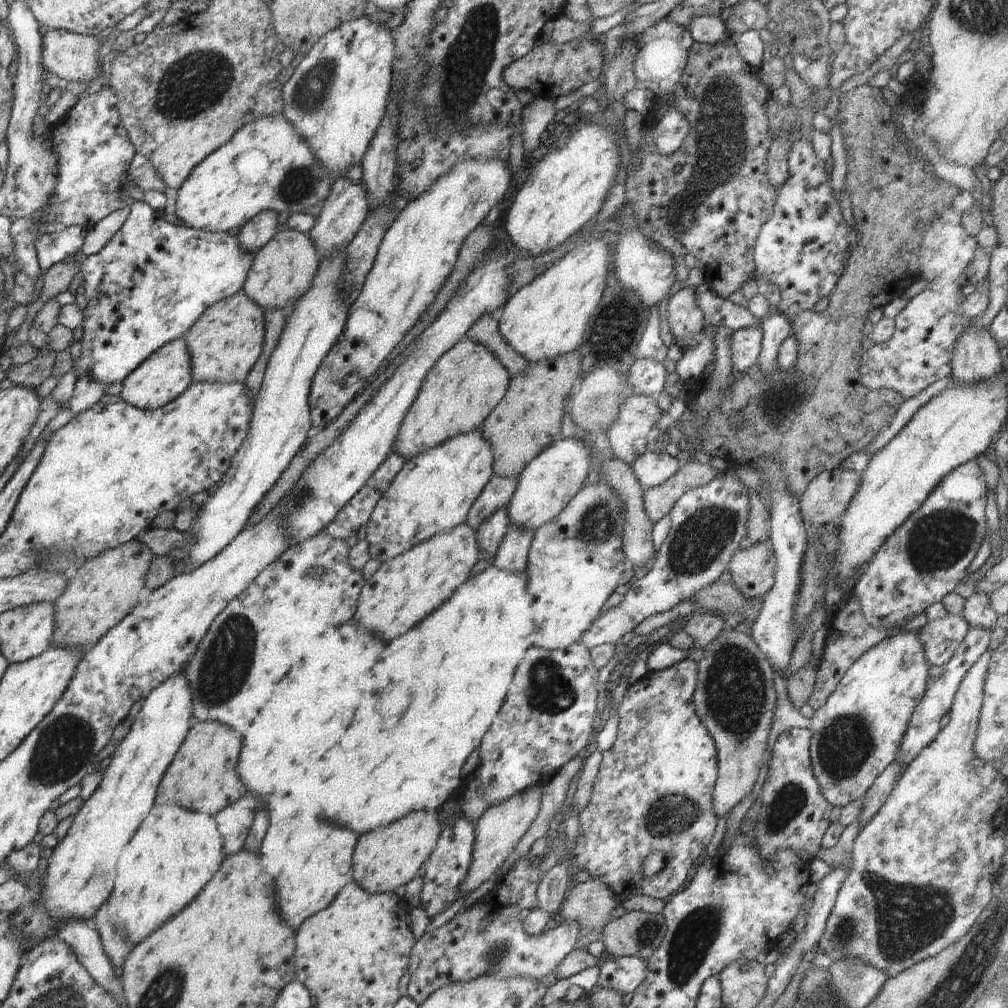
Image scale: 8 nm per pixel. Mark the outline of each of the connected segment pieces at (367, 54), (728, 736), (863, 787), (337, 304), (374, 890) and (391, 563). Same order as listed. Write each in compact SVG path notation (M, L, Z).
M365 16L351 20L322 35L295 67L290 79L281 87L283 115L312 149L318 162L334 175L336 181L347 178L345 174L350 167L361 166L370 141L384 118L392 90L394 49L392 32L384 23L376 24L366 20Z
M734 628L723 630L704 648L704 658L697 662L693 705L717 750L713 809L718 818L728 816L758 778L776 704L774 679L770 661L756 641Z
M902 633L884 639L854 661L826 704L815 710L811 718L809 755L820 792L833 807L844 808L860 800L885 768L895 761L909 718L927 691L928 669L925 652L916 633Z
M345 252L337 253L332 259L322 260L311 287L292 309L286 311L285 327L278 346L270 355L261 391L253 404L246 438L233 456L227 473L211 494L209 502L198 510L198 518L187 532L192 538L194 535L196 540L192 550L176 551L176 556L185 559L184 572L214 558L248 526L252 512L314 431L308 404L313 376L336 344L350 306L337 295L337 280L345 267Z
M419 810L390 823L379 831L360 836L354 850L354 882L371 895L394 893L399 886L408 884L422 864L428 860L441 835L439 810Z
M462 523L450 532L433 536L382 563L372 578L365 580L358 597L354 616L358 626L364 626L372 634L390 642L442 606L468 580L472 568L480 560L475 532Z

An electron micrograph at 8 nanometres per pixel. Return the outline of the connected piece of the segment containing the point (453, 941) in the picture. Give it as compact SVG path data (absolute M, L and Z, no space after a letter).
M526 853L522 858L515 860L515 865L508 871L496 874L493 878L494 888L476 901L467 911L460 911L440 928L431 932L428 930L415 940L412 947L408 974L411 975L408 984L408 996L417 1003L423 1003L433 992L450 983L467 983L478 977L498 977L507 979L520 977L539 980L555 972L558 965L575 948L579 925L574 923L558 924L555 929L542 931L537 935L529 935L525 931L525 918L538 908L536 892L538 890L541 873L539 864L534 862L536 857Z

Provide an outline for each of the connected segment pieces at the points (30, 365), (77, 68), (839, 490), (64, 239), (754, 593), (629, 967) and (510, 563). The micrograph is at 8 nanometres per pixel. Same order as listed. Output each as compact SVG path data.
M50 350L46 355L38 355L23 365L11 365L6 371L6 380L15 382L18 387L34 390L53 374L57 353Z
M48 29L42 36L42 62L46 70L68 82L86 82L96 80L107 65L98 62L101 41L94 35L81 35L64 29Z
M834 469L818 473L798 498L806 528L840 521L849 500L859 487L860 473Z
M81 226L66 227L60 233L42 233L35 238L34 246L42 272L67 256L75 255L82 247L87 230Z
M770 542L738 549L729 560L731 583L747 598L763 597L774 584L775 552Z
M616 957L614 960L601 960L599 964L600 974L596 985L602 988L616 989L621 996L628 992L634 992L646 978L648 961L638 957Z
M510 523L494 557L493 565L503 571L526 572L533 533L530 529L516 527Z

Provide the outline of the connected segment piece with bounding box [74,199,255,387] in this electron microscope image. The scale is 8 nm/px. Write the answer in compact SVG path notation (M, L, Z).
M130 199L128 202L131 212L122 228L98 254L84 257L81 263L88 304L83 310L81 357L74 367L78 377L89 374L104 387L112 382L122 382L159 348L184 338L207 308L242 291L255 259L254 254L243 249L236 235L168 223L162 213L157 213L148 204Z

